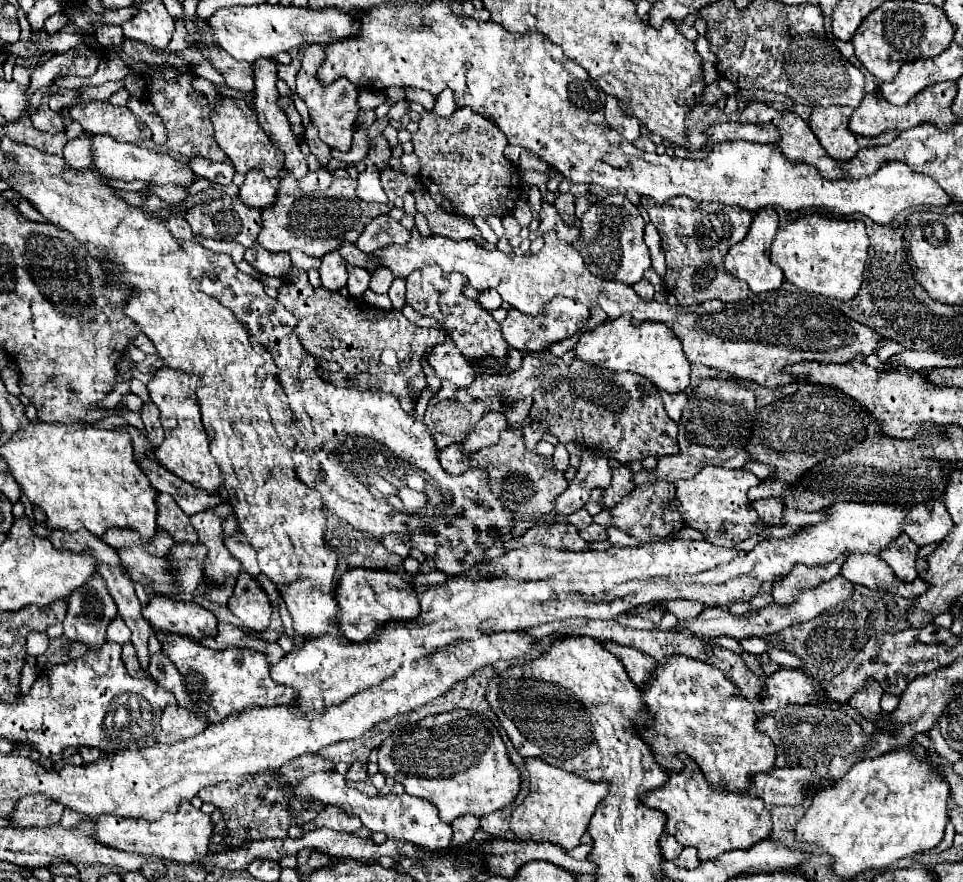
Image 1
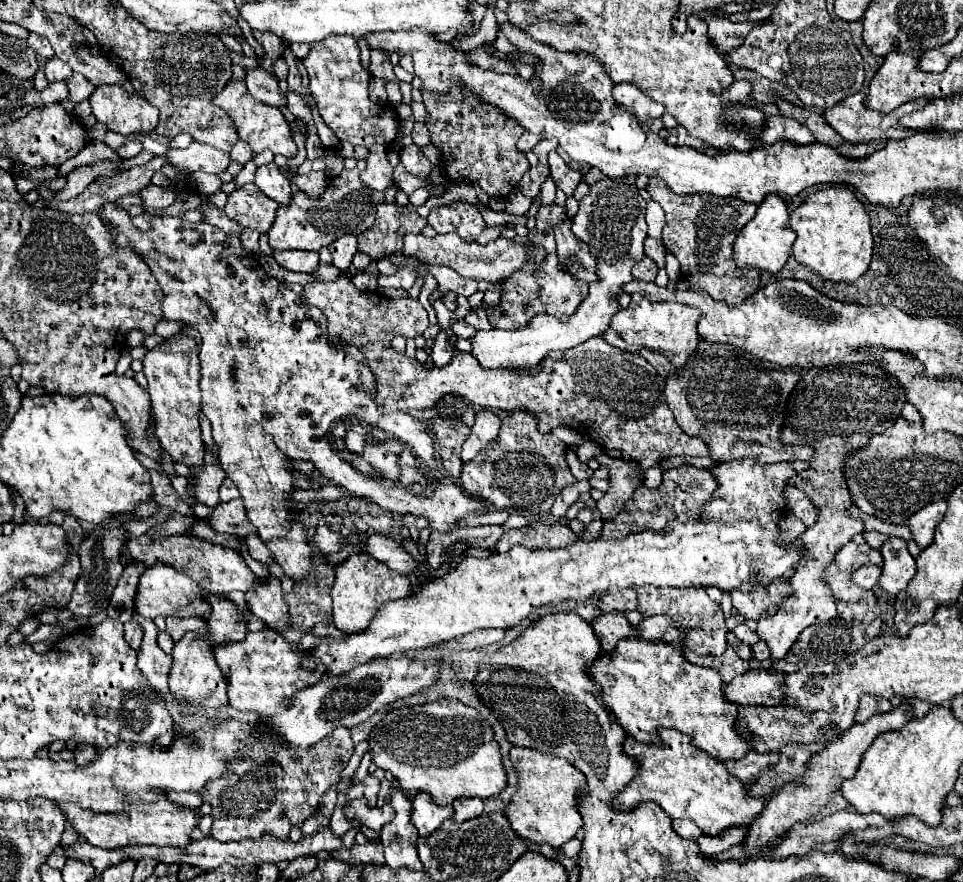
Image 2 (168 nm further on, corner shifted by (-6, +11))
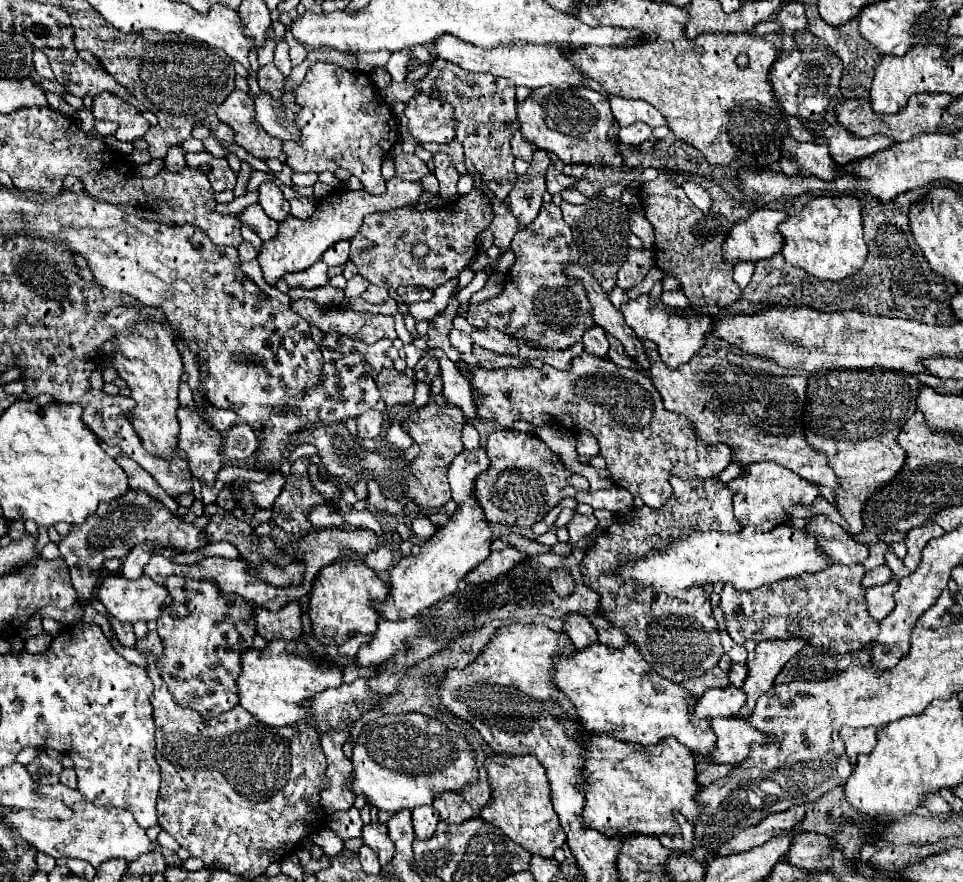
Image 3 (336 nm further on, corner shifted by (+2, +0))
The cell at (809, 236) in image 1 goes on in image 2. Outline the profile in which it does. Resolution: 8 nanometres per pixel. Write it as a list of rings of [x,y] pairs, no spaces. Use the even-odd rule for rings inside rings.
[[[828,187],[812,193],[798,209],[790,213],[790,227],[798,235],[792,255],[820,277],[828,281],[850,283],[866,273],[874,243],[870,233],[870,219],[864,205],[850,189]]]

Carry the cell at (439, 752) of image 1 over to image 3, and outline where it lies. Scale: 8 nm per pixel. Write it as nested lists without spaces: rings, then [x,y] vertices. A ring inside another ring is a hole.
[[[416,712],[386,714],[366,722],[354,740],[350,762],[354,766],[350,780],[352,792],[362,794],[370,806],[388,812],[432,804],[442,792],[460,792],[478,774],[474,750],[464,736]]]

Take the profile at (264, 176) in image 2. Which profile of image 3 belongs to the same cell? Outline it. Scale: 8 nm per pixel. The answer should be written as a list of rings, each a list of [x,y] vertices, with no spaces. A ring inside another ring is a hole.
[[[264,182],[260,188],[258,188],[258,192],[260,192],[260,206],[264,208],[264,212],[272,218],[272,220],[276,220],[276,222],[282,222],[284,218],[288,218],[288,214],[290,214],[290,204],[288,204],[288,200],[284,198],[284,194],[282,194],[282,190],[276,186],[276,182]]]

